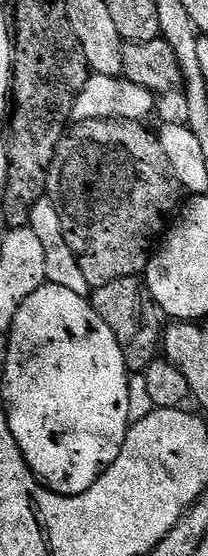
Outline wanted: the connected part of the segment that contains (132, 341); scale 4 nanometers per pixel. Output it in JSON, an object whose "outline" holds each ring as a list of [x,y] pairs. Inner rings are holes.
{"outline":[[[140,276],[118,278],[118,282],[106,282],[106,286],[95,289],[91,293],[90,303],[92,309],[98,314],[98,318],[102,318],[102,322],[106,322],[106,326],[110,326],[114,338],[118,338],[118,346],[122,350],[129,373],[143,373],[144,369],[157,359],[162,348],[162,323],[160,324],[162,313],[154,302],[147,283]]]}

